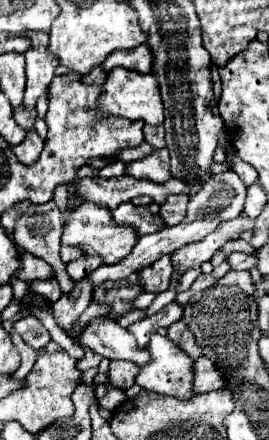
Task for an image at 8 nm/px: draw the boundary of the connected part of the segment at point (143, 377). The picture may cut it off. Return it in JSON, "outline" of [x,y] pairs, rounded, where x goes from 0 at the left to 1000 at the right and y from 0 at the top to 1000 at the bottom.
{"outline":[[[569,759],[561,777],[539,786],[554,800],[554,823],[517,832],[502,873],[554,891],[636,895],[658,905],[710,905],[710,836],[717,818],[651,786],[621,764]]]}

